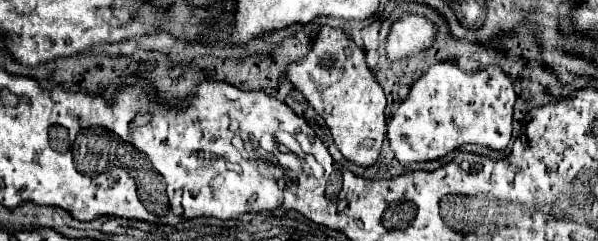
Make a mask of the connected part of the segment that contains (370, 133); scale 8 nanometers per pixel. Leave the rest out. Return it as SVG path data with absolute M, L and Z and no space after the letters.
M323 27L317 35L311 37L309 53L303 61L297 61L289 67L287 79L305 95L309 105L325 119L337 149L343 153L345 159L349 159L355 165L371 167L377 163L377 157L381 153L381 143L385 139L385 93L375 81L373 71L365 63L365 53L355 45L355 41L343 33L339 27Z

